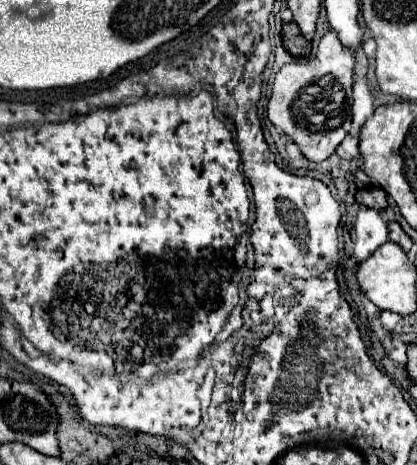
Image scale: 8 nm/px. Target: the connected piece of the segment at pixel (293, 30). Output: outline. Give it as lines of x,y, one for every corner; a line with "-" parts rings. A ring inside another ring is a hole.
288,22
282,26
282,42
284,42
284,48
294,58
306,58
312,50
312,44
302,36
298,24
294,24
294,22

